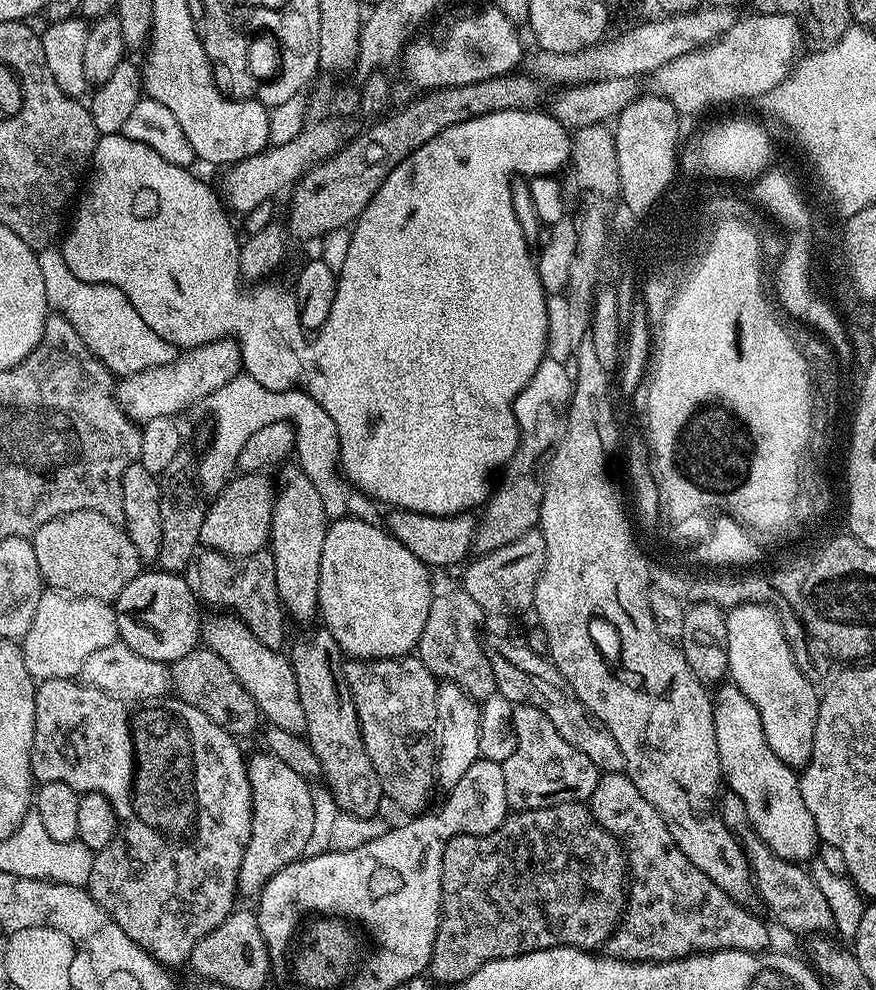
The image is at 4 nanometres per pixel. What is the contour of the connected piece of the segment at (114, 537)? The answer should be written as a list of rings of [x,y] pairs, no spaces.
[[[78,510],[56,516],[33,532],[30,539],[43,583],[65,594],[115,602],[142,571],[140,555],[128,533],[97,512]]]

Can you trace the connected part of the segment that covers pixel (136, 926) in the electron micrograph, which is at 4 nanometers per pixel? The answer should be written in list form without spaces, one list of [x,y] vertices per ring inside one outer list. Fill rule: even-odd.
[[[54,678],[53,680],[42,680],[37,683],[36,697],[34,698],[34,742],[32,743],[32,774],[36,778],[51,778],[58,782],[66,782],[66,786],[75,788],[77,792],[83,794],[85,792],[101,792],[110,802],[110,806],[114,806],[114,814],[116,815],[117,829],[116,836],[110,842],[110,846],[106,846],[101,852],[95,853],[92,858],[92,869],[90,870],[90,878],[86,885],[86,891],[94,898],[94,902],[98,902],[98,906],[102,906],[106,910],[106,914],[110,918],[114,918],[114,922],[118,922],[118,926],[122,926],[122,930],[128,935],[139,948],[149,952],[157,962],[163,964],[169,970],[175,970],[189,963],[192,959],[192,947],[202,938],[206,938],[206,934],[210,934],[210,930],[214,930],[218,925],[234,911],[235,900],[238,900],[238,874],[242,866],[242,858],[244,851],[248,848],[248,839],[252,833],[252,791],[250,790],[250,782],[248,781],[248,765],[246,756],[240,753],[237,737],[231,736],[229,732],[222,726],[218,726],[214,722],[210,722],[210,718],[206,718],[206,714],[202,714],[202,710],[198,710],[194,706],[190,706],[186,702],[175,698],[161,698],[158,700],[119,700],[117,696],[106,694],[97,688],[91,688],[89,684],[77,682],[75,679],[63,680],[62,678]]]

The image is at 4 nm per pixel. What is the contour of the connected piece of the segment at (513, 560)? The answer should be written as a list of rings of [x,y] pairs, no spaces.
[[[533,530],[522,534],[522,538],[514,538],[514,542],[475,558],[476,561],[473,559],[463,569],[465,572],[462,591],[470,594],[474,602],[478,602],[481,613],[488,615],[489,612],[492,616],[516,616],[519,612],[532,608],[534,590],[546,559],[546,542],[540,531]]]

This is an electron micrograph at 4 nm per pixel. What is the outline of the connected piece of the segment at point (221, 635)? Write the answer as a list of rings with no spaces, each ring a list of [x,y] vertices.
[[[216,614],[213,620],[203,621],[202,640],[211,652],[226,662],[226,666],[230,666],[230,670],[234,670],[238,682],[250,690],[250,698],[254,698],[260,707],[261,717],[271,727],[303,733],[306,714],[302,714],[302,702],[298,698],[298,682],[294,678],[291,659],[283,651],[268,648],[239,618],[229,618],[224,614]]]

